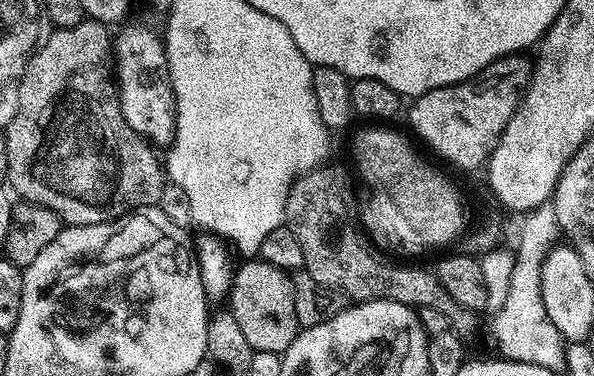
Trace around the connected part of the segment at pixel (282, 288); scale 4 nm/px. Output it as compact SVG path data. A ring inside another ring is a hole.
M248 259L232 275L230 312L238 319L238 327L253 353L270 351L284 354L294 343L301 326L296 312L294 283L285 270L259 259Z

